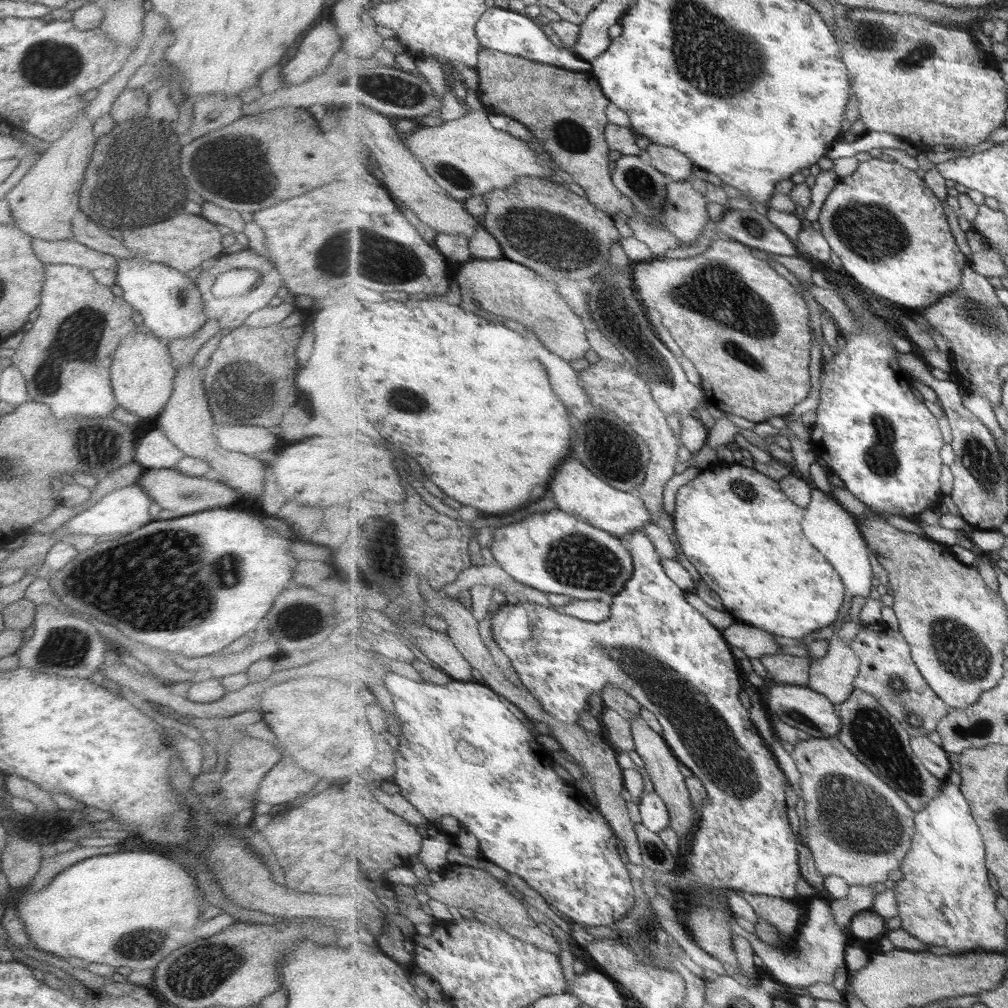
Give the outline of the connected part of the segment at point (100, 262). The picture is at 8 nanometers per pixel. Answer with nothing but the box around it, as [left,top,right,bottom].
[32,238,119,271]

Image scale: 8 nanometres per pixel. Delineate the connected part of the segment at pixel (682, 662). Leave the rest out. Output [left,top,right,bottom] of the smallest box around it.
[492,527,803,900]

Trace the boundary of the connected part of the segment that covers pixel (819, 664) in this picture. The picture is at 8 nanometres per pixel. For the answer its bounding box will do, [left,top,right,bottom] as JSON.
[810,637,862,706]

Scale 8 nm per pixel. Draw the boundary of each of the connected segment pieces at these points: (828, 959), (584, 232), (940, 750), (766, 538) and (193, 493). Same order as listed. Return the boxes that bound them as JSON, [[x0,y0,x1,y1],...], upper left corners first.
[[730,898,852,989],[484,176,625,280],[913,736,953,779],[674,463,850,640],[136,468,240,516]]

